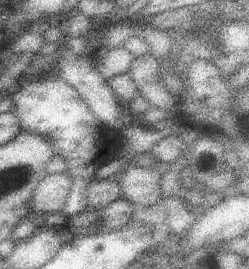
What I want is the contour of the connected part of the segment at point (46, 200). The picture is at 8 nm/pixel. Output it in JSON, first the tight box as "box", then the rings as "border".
{"box":[30,173,72,218],"border":[[[68,173],[47,174],[35,188],[31,196],[30,207],[35,218],[42,218],[51,213],[59,213],[65,205],[72,188]]]}

